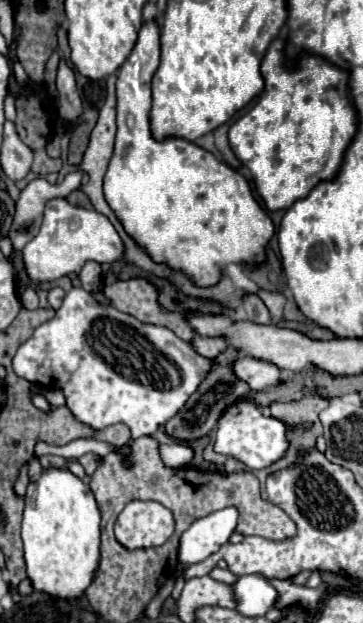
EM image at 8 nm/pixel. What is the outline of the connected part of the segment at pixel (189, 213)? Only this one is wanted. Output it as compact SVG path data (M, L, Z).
M148 21L142 25L140 29L140 35L138 35L138 41L132 49L132 53L128 55L128 59L124 61L124 65L120 67L120 73L117 74L116 81L116 112L118 133L116 133L116 151L110 159L110 165L108 165L108 171L106 171L106 177L104 177L104 197L108 199L108 205L112 207L112 211L116 213L116 217L122 221L126 233L130 237L134 237L136 243L140 243L148 253L150 257L156 261L156 263L168 263L170 267L174 269L182 269L186 275L192 277L192 281L200 287L208 287L208 285L214 285L220 281L222 277L222 267L228 265L230 261L264 261L266 255L264 255L264 245L270 241L270 237L274 235L274 225L270 221L270 217L260 209L260 205L256 203L254 195L252 195L252 189L248 185L248 181L234 169L230 169L226 163L218 161L210 151L186 141L186 139L178 139L178 137L166 137L164 141L156 141L150 133L150 110L152 105L151 97L151 84L152 75L154 71L158 69L158 63L160 63L160 33L158 33L158 25L154 21Z

